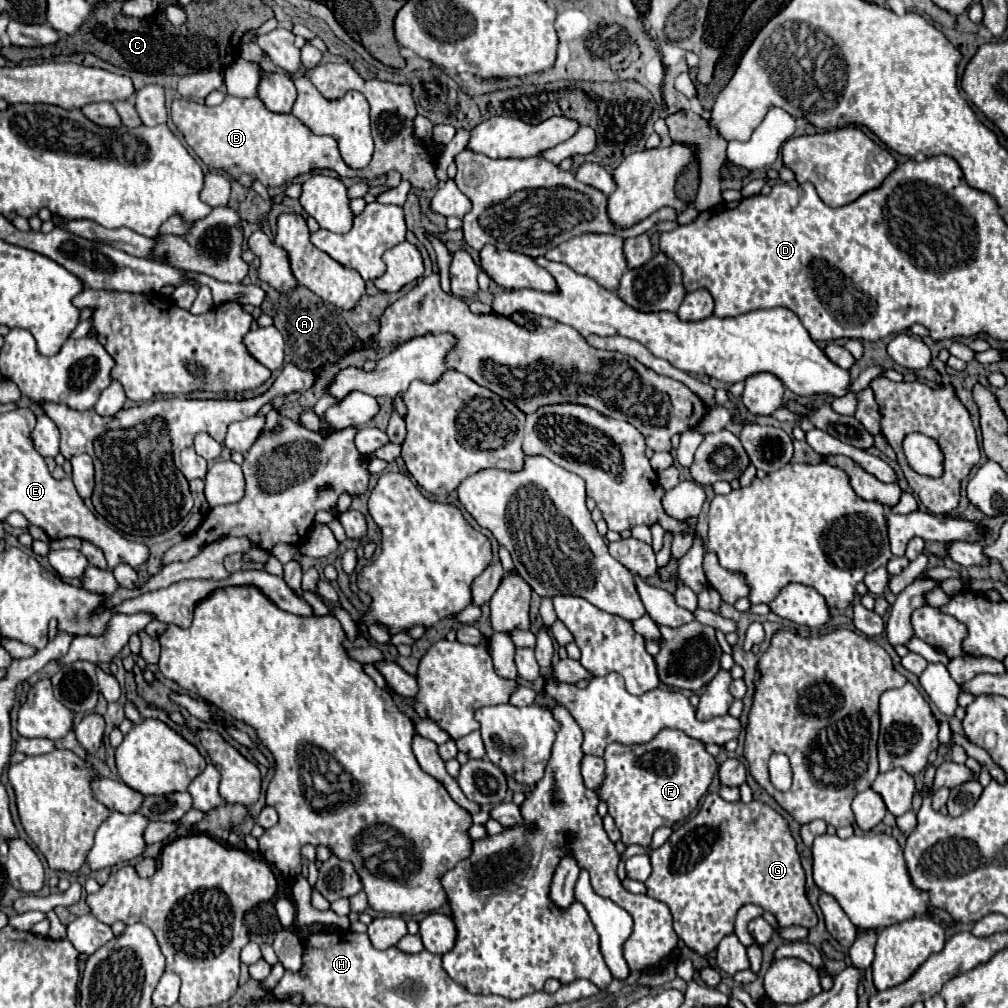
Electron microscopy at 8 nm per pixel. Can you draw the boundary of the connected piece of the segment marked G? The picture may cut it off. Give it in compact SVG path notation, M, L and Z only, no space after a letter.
M708 794L698 814L676 832L672 832L668 842L664 842L662 848L650 854L650 860L652 874L644 882L648 888L646 894L670 908L674 916L676 936L698 956L708 956L716 950L722 938L734 932L734 916L746 904L756 904L772 912L782 928L812 928L818 922L812 906L806 900L806 878L788 824L776 810L772 810L764 802L726 802L718 794Z

